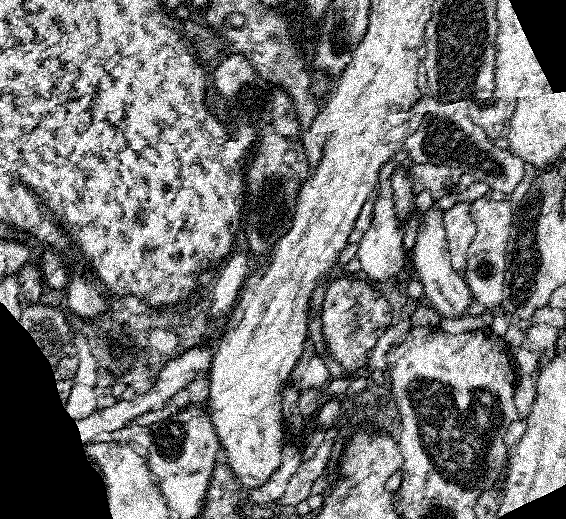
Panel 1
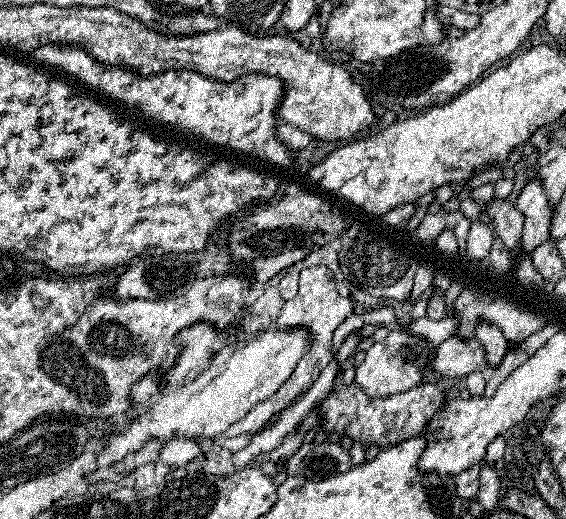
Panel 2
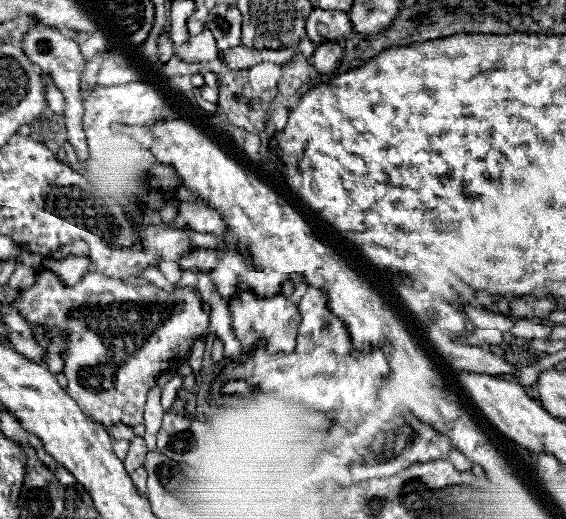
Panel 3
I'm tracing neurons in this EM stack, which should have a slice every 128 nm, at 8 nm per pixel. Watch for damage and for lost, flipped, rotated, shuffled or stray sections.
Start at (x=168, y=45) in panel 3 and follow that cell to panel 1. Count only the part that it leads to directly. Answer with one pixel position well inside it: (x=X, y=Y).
(x=147, y=419)

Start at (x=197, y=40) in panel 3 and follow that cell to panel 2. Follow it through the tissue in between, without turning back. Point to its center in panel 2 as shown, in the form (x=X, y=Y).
(x=300, y=8)

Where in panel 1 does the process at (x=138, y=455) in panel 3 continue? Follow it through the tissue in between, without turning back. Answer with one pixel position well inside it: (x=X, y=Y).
(x=556, y=317)

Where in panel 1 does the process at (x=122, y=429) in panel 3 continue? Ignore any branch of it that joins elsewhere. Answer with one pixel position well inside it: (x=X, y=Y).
(x=514, y=336)

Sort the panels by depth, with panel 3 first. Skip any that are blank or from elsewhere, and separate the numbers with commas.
3, 1, 2

